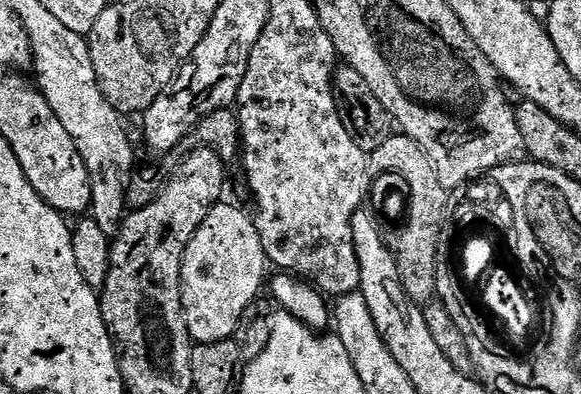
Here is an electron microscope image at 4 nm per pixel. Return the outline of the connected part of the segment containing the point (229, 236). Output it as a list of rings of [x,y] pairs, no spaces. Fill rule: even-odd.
[[[228,201],[218,203],[191,237],[181,266],[183,313],[194,344],[218,343],[236,336],[247,305],[257,302],[262,294],[265,267],[267,260],[256,222]]]

